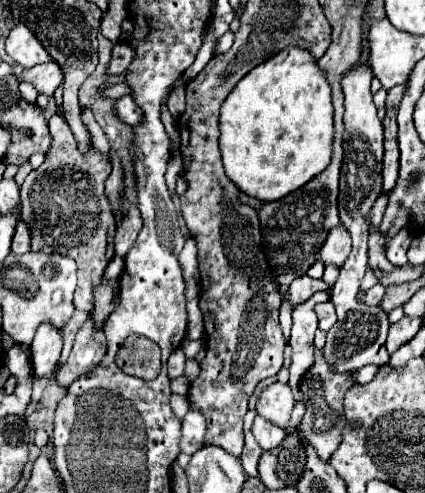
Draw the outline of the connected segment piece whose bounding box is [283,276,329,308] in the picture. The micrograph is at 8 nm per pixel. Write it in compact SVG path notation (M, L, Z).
M299 276L285 290L283 298L287 298L287 294L289 294L289 304L291 304L291 308L295 308L297 304L307 302L317 290L329 290L329 286L323 280L315 280L315 278L309 278L309 276Z

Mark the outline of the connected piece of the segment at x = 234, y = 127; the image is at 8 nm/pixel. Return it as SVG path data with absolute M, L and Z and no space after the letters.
M281 50L243 76L219 114L219 148L227 178L247 196L275 202L321 174L331 160L331 88L305 50Z

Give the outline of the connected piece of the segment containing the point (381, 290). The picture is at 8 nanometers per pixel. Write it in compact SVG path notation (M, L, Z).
M375 284L371 290L367 290L367 292L365 292L363 302L365 302L365 304L369 304L369 306L377 306L377 304L381 304L383 294L385 294L385 286L383 286L383 284Z

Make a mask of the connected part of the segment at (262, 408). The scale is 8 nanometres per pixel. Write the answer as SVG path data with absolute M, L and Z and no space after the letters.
M275 382L261 392L261 396L257 400L257 412L265 420L275 422L277 426L285 428L291 418L293 404L295 404L295 400L293 400L291 388L287 384Z

